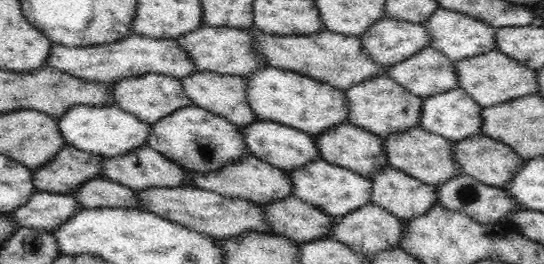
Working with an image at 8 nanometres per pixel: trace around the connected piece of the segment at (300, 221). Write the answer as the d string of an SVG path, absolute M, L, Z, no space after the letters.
M297 197L264 202L261 207L263 213L266 213L264 220L274 234L284 235L298 243L332 235L334 217Z

